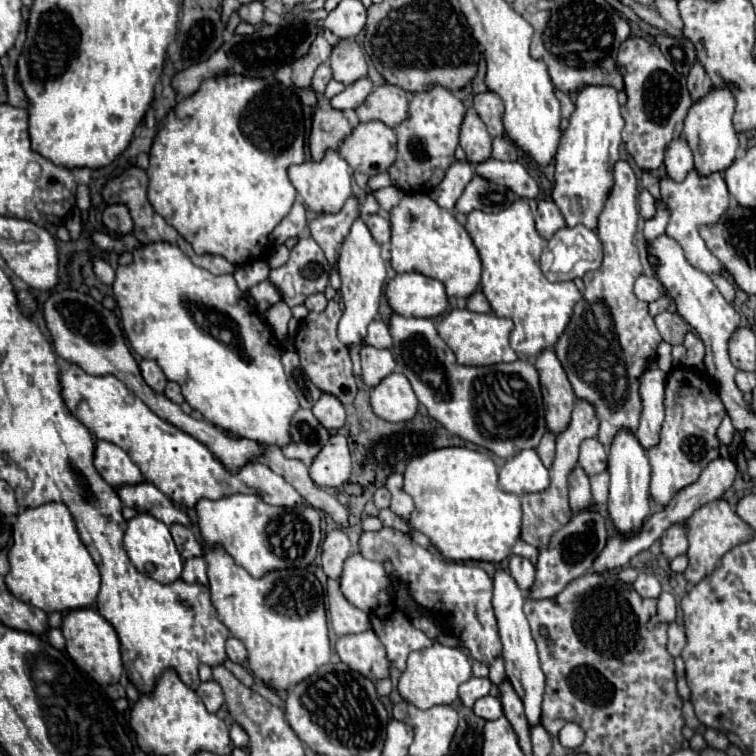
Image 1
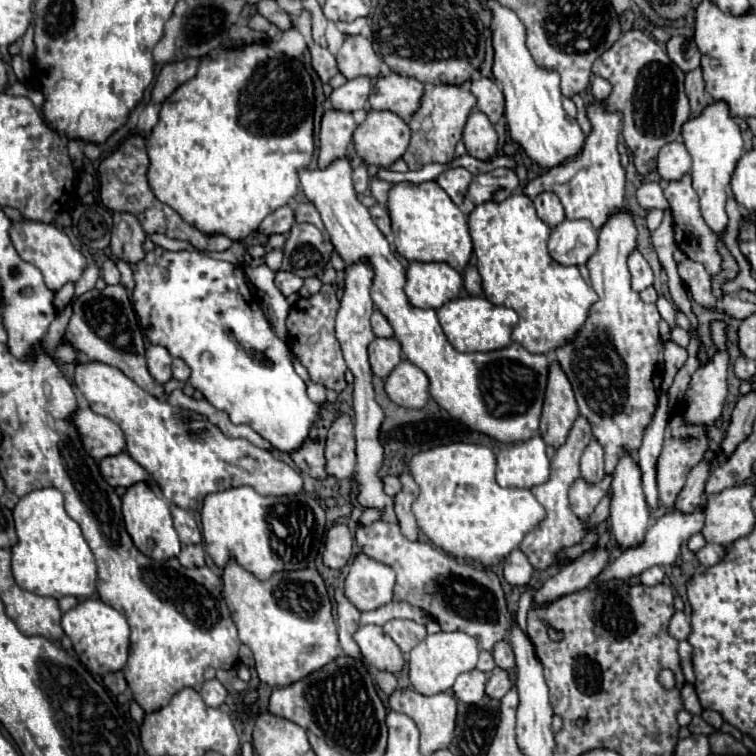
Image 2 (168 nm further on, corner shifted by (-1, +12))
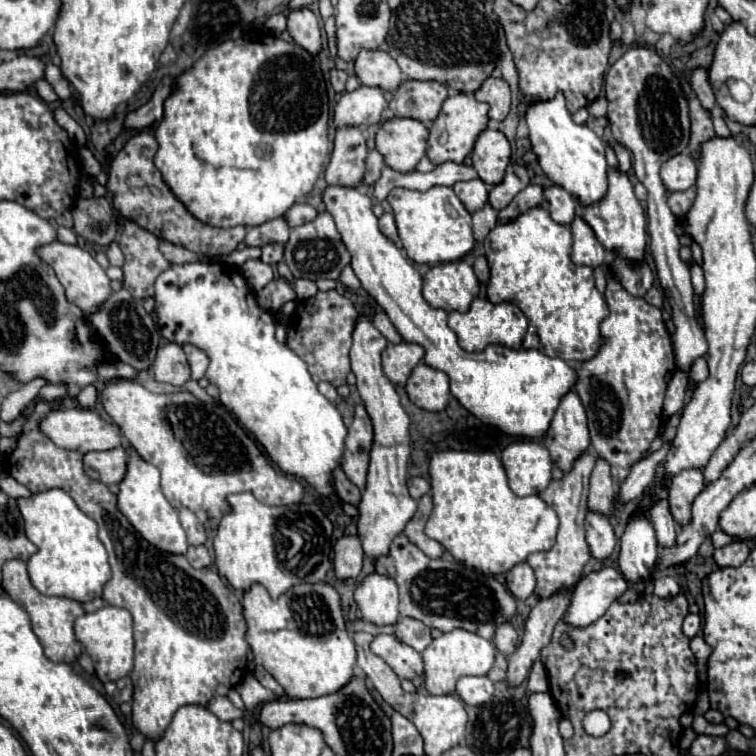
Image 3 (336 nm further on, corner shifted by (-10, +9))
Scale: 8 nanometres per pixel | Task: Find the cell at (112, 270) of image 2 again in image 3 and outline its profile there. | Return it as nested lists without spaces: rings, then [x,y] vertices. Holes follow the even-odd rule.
[[[116,241],[108,245],[106,255],[108,255],[110,265],[116,265],[116,267],[122,267],[122,265],[124,265],[124,255],[122,255],[122,251],[120,251],[120,247],[118,247],[118,243],[116,243]]]

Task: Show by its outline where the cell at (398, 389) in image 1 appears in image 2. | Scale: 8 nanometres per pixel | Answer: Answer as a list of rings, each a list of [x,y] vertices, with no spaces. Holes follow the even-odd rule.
[[[403,360],[387,378],[385,392],[391,402],[405,408],[423,408],[429,400],[429,378],[409,360]]]

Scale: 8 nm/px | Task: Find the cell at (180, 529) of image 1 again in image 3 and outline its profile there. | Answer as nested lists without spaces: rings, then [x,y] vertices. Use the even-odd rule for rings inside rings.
[[[180,509],[180,523],[188,535],[190,545],[202,545],[206,541],[204,525],[196,519],[196,515],[190,509]]]

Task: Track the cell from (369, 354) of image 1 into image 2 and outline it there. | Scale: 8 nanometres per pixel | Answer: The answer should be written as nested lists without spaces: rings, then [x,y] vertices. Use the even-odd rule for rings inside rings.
[[[375,338],[369,344],[369,364],[373,374],[379,378],[389,376],[389,372],[403,360],[401,346],[395,338]]]

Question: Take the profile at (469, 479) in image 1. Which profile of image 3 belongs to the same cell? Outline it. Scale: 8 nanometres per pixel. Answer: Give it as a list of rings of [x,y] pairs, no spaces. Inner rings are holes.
[[[443,450],[432,455],[430,459],[430,485],[434,511],[426,523],[426,535],[442,543],[446,551],[452,553],[460,563],[482,571],[484,575],[502,575],[514,565],[524,563],[530,553],[548,551],[554,545],[558,515],[544,503],[538,495],[518,497],[510,491],[508,479],[502,467],[502,458],[493,451]]]

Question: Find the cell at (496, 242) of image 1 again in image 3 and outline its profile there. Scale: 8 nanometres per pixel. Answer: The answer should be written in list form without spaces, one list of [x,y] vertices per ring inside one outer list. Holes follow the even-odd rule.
[[[534,207],[516,221],[496,225],[484,245],[490,265],[488,299],[510,301],[528,317],[524,349],[538,349],[572,363],[592,359],[602,345],[600,323],[608,315],[608,305],[594,287],[592,267],[578,267],[570,261],[570,227],[554,223],[546,209]]]

